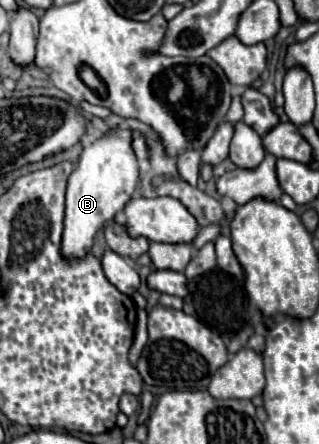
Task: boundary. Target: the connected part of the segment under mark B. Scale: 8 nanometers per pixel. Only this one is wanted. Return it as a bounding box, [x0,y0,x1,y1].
[60,128,138,260]

